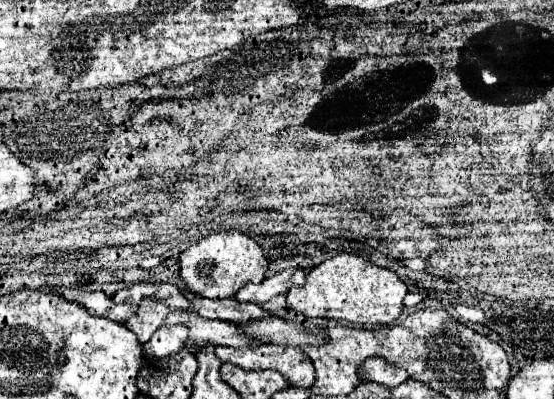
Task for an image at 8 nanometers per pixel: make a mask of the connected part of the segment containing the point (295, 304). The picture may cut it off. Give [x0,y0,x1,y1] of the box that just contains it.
[287,252,407,324]

